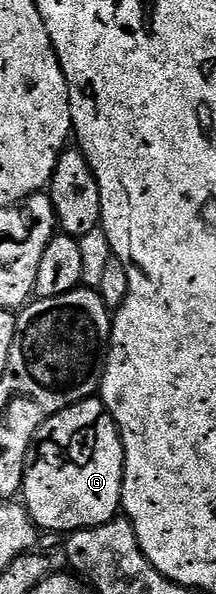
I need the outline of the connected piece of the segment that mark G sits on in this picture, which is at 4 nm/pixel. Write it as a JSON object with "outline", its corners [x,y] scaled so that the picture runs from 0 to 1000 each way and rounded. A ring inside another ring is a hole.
{"outline":[[[472,672],[380,673],[231,700],[144,746],[106,800],[102,847],[167,891],[324,899],[380,889],[444,889],[556,867],[569,847],[569,741],[551,721]]]}

